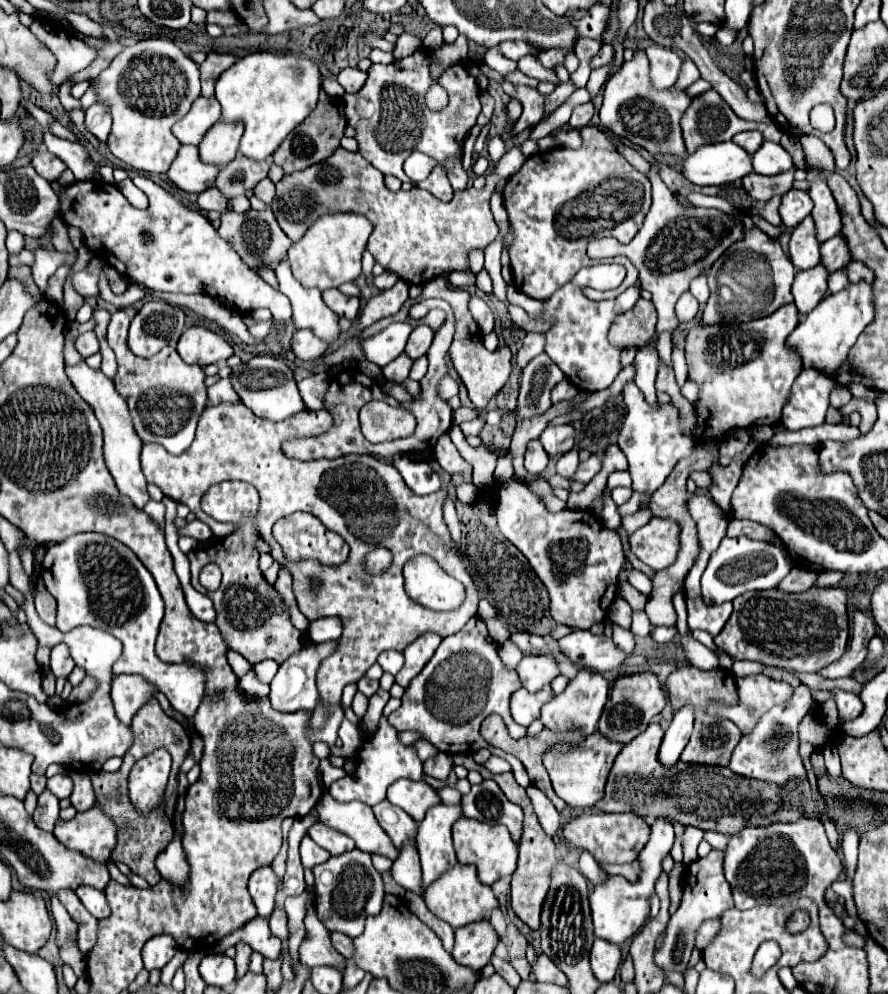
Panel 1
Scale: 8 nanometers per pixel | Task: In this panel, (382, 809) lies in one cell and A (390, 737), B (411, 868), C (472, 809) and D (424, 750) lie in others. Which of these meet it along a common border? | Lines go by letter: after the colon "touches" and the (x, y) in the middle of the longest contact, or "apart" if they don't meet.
A: touches (378, 802)
B: touches (406, 841)
C: apart
D: apart

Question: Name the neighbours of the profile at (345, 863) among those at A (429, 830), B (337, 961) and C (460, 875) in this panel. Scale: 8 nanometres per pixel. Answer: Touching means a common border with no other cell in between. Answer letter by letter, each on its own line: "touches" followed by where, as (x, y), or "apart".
A: apart
B: touches (320, 920)
C: apart

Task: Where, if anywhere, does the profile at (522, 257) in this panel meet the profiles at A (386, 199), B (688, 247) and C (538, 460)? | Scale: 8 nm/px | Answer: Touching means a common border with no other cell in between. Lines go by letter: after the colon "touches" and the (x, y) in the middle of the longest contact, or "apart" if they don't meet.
A: touches (516, 170)
B: touches (635, 233)
C: apart

